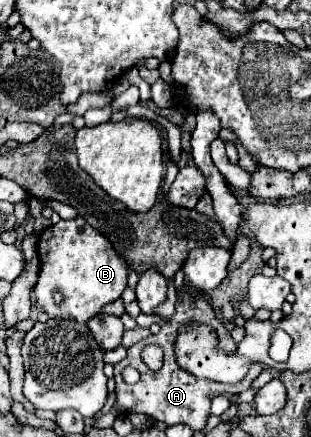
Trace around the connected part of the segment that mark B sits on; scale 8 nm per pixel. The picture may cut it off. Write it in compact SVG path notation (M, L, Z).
M80 216L74 220L60 220L46 228L40 234L38 256L40 278L34 298L36 306L50 316L70 316L78 322L88 322L104 304L118 300L126 288L126 260L114 250L106 236L94 230Z

